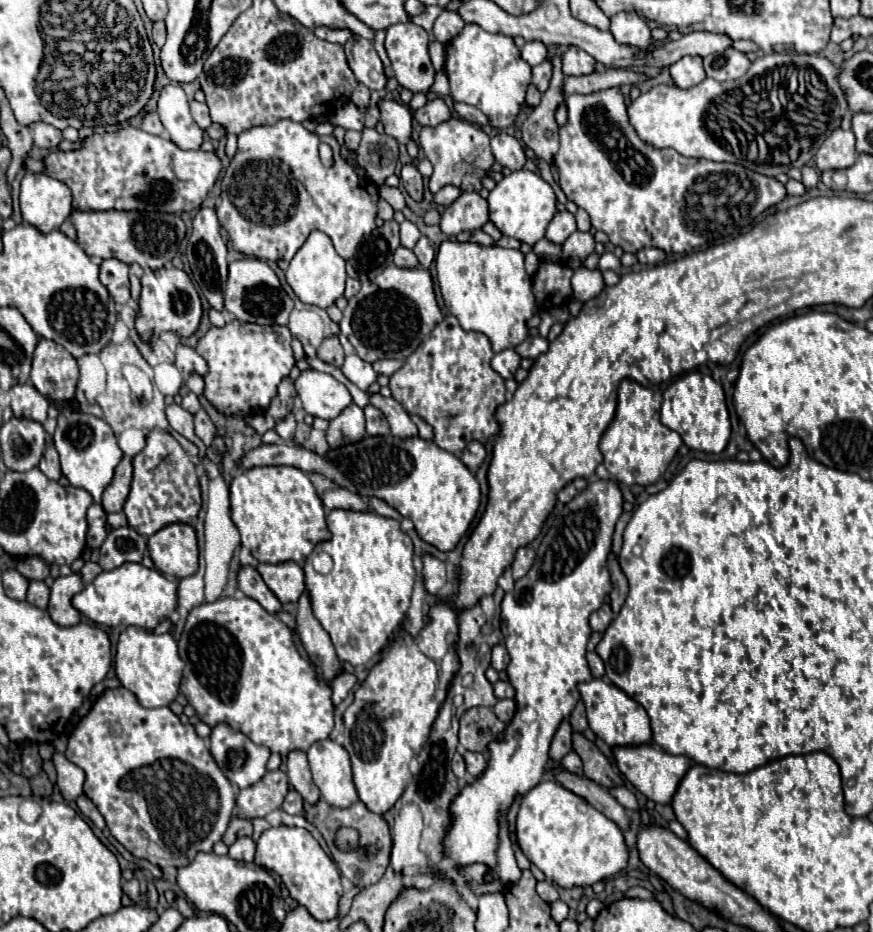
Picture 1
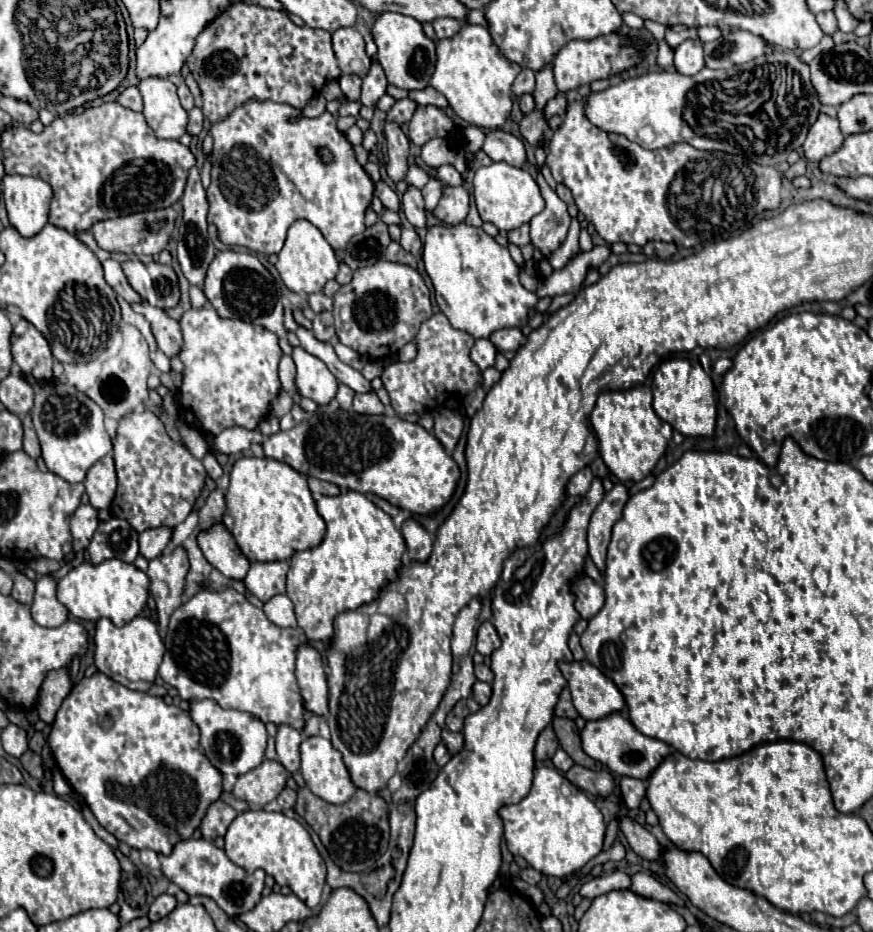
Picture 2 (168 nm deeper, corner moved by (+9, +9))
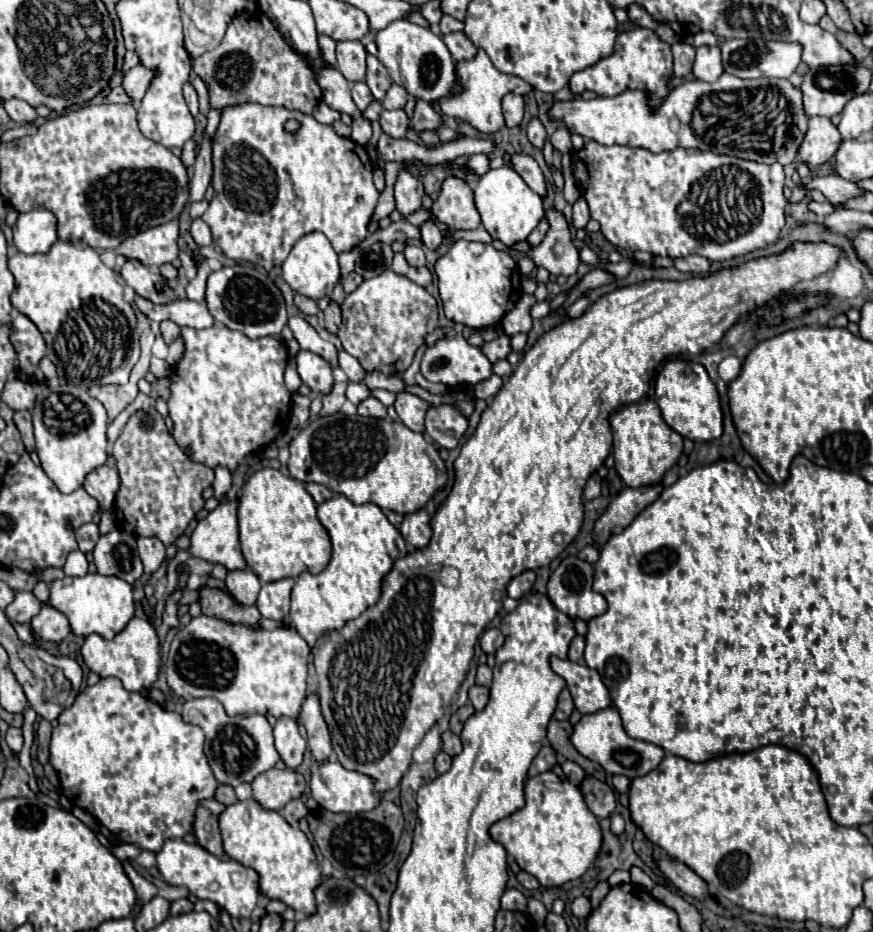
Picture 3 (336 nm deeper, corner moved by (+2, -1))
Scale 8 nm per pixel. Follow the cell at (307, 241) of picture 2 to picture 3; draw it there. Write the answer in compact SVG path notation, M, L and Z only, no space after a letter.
M310 232L302 236L292 252L288 254L284 266L282 266L282 278L288 282L288 286L312 300L320 300L324 296L332 296L332 290L340 278L340 264L338 264L338 254L334 252L330 240L322 232Z

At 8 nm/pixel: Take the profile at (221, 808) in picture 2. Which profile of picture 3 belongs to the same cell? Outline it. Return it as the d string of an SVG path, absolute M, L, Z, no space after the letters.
M200 800L192 824L192 834L196 836L196 842L218 858L224 854L222 838L218 832L218 812L222 812L222 808L224 804L216 800Z

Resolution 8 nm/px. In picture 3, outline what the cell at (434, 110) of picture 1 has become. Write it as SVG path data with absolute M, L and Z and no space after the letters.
M382 110L378 118L382 130L392 138L404 138L406 130L410 126L410 120L404 110Z

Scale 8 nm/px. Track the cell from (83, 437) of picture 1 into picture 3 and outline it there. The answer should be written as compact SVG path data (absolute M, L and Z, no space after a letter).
M48 384L42 386L36 396L32 420L40 466L60 492L74 492L82 486L90 470L106 464L108 416L104 406L84 388L74 384L64 384L58 388L50 388Z

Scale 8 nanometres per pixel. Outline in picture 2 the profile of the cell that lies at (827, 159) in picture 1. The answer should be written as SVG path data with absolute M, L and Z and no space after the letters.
M819 114L803 144L805 158L809 162L819 162L821 158L835 154L843 146L843 140L845 136L839 130L839 120L829 118L827 114Z

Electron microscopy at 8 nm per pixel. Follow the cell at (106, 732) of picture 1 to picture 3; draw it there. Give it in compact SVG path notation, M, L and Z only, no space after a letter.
M104 678L94 686L88 686L84 692L80 692L70 708L66 708L58 716L58 724L52 730L52 740L50 740L50 764L60 776L60 786L66 794L66 798L72 800L74 806L86 810L92 814L100 824L104 824L110 832L114 832L120 840L130 840L132 844L138 844L144 850L158 852L168 838L182 838L184 834L190 832L190 820L194 820L194 808L198 806L198 800L214 798L214 792L218 788L218 780L214 780L214 774L210 770L210 764L202 752L204 746L204 732L198 726L186 724L178 712L168 712L160 704L152 702L150 698L140 696L138 692L126 692L120 684L118 678Z

